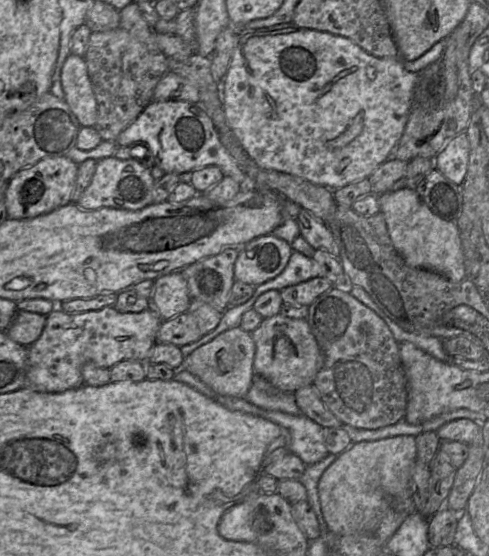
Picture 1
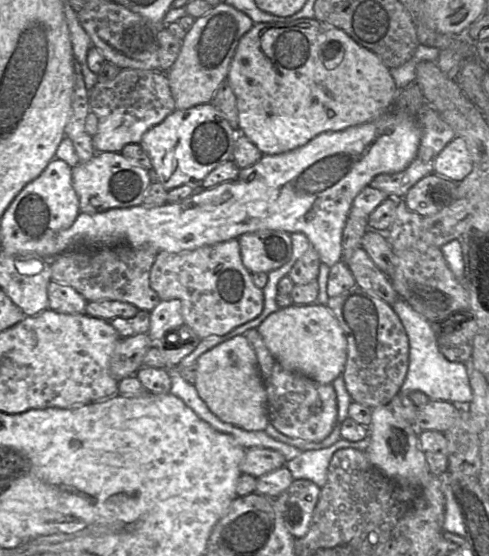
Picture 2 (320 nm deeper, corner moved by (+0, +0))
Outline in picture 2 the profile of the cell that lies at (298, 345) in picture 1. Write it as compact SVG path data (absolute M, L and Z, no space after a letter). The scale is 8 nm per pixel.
M292 304L280 308L267 316L256 329L272 356L284 369L325 385L343 374L347 341L339 322L326 305Z

